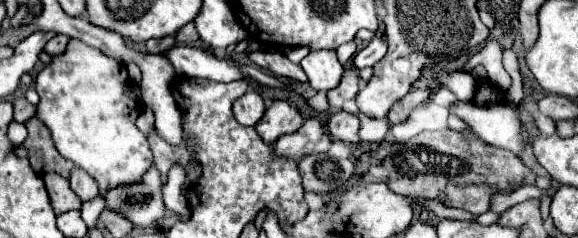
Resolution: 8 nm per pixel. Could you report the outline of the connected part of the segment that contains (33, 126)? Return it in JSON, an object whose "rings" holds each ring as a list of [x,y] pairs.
{"rings":[[[32,118],[26,124],[26,128],[28,128],[28,138],[22,146],[16,148],[16,154],[26,156],[30,160],[32,168],[40,174],[56,172],[56,174],[68,178],[74,164],[70,160],[64,160],[60,156],[60,152],[56,152],[56,146],[52,144],[52,136],[50,136],[48,128],[38,118]]]}

